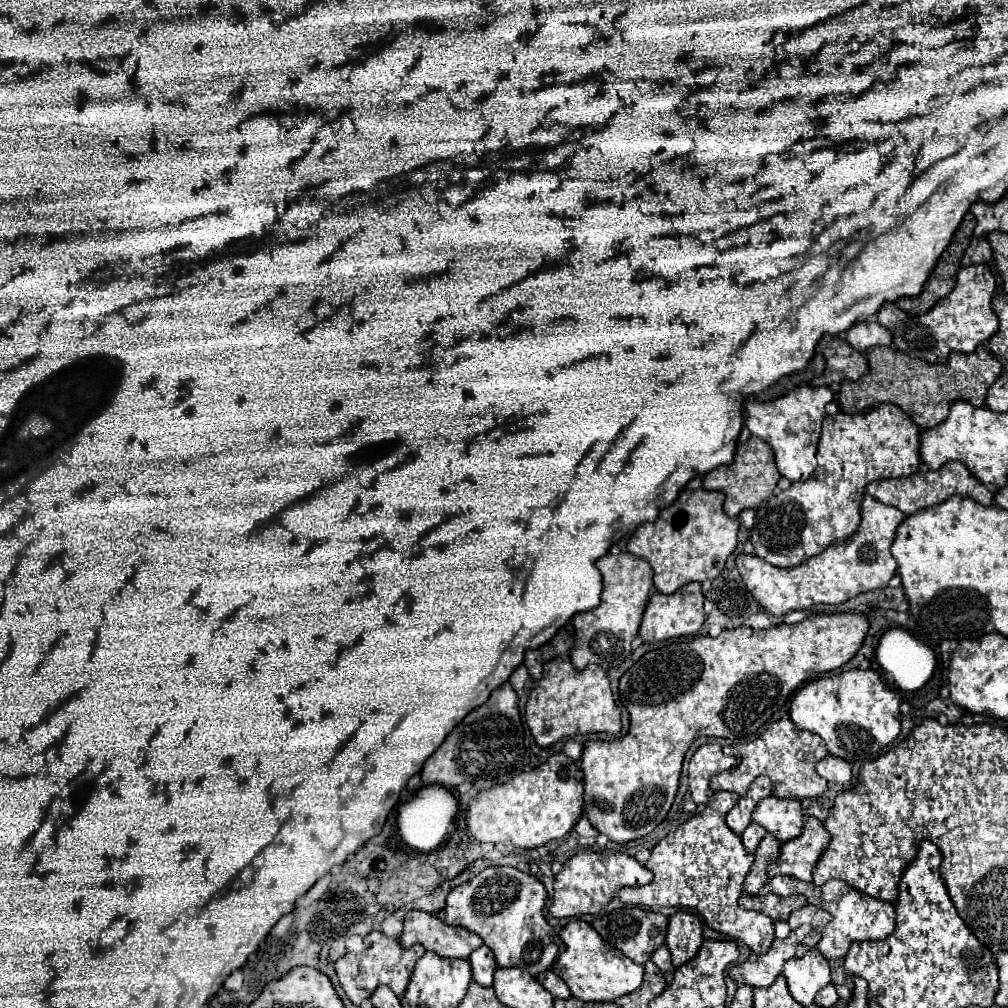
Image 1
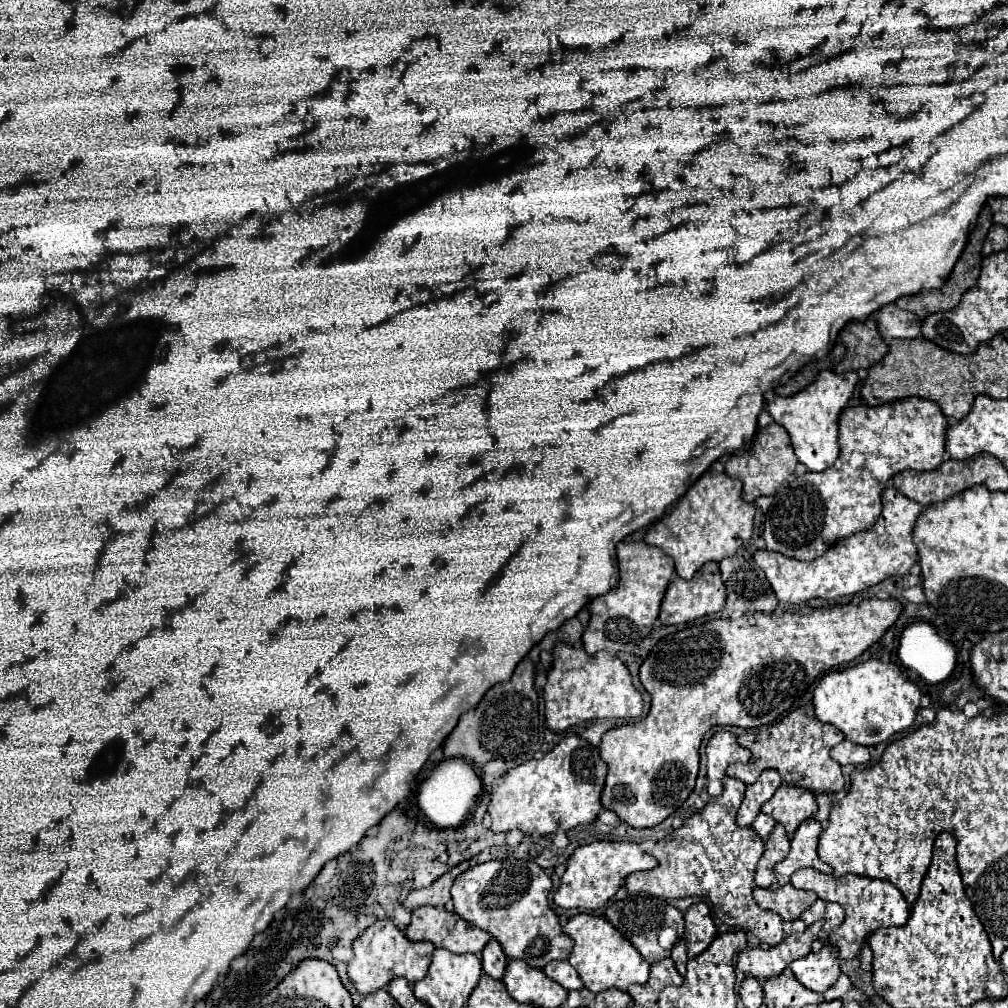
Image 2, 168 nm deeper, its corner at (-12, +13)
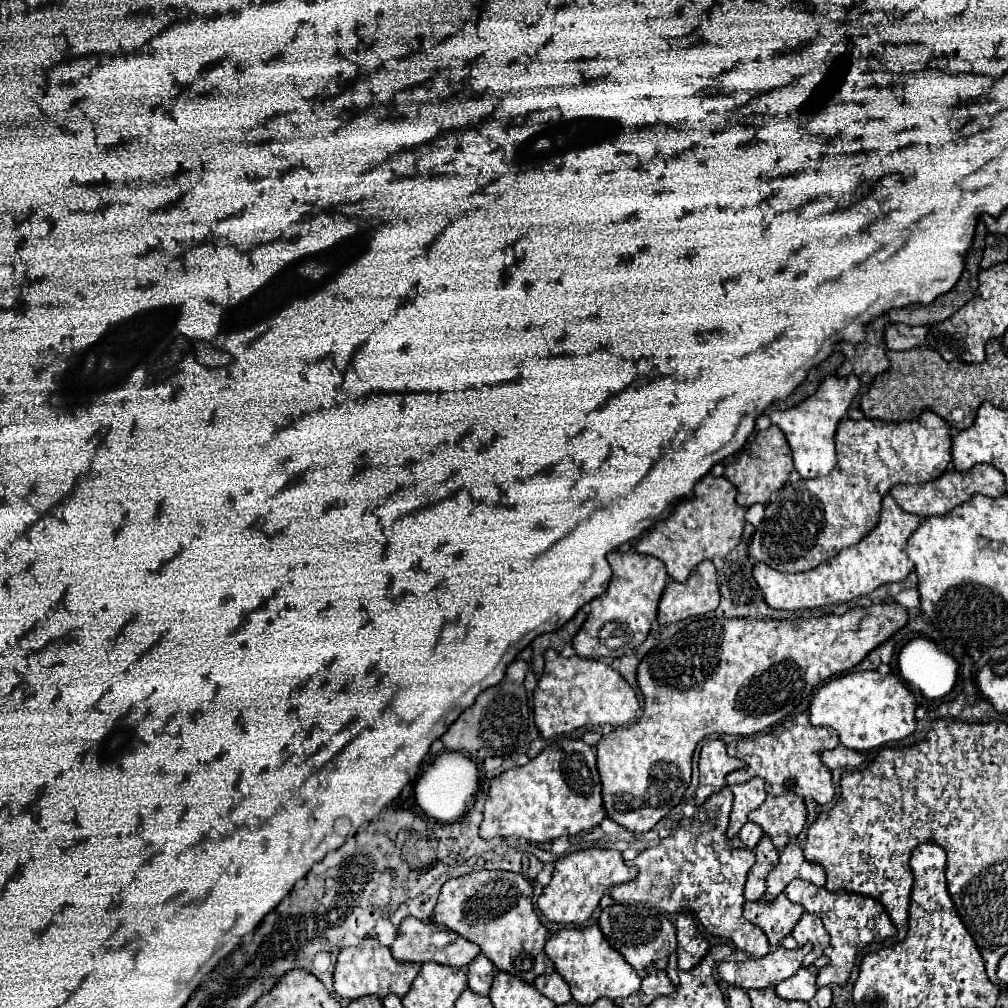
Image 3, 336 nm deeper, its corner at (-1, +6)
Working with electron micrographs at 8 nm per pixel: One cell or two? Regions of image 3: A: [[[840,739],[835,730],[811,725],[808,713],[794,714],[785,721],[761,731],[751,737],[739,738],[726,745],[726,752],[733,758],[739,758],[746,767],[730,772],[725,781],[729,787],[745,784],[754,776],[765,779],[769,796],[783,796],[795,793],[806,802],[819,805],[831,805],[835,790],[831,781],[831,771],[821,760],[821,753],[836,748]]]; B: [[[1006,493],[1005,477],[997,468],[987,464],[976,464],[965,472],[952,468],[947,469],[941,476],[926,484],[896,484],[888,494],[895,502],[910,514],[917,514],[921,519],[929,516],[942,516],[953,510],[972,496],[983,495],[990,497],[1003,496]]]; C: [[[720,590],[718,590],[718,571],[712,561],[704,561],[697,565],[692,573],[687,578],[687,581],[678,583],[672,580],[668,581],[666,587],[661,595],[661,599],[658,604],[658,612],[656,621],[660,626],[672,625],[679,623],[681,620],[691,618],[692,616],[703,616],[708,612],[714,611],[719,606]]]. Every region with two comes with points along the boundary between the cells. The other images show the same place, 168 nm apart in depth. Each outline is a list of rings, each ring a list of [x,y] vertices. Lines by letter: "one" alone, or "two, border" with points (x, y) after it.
A: one
B: one
C: one

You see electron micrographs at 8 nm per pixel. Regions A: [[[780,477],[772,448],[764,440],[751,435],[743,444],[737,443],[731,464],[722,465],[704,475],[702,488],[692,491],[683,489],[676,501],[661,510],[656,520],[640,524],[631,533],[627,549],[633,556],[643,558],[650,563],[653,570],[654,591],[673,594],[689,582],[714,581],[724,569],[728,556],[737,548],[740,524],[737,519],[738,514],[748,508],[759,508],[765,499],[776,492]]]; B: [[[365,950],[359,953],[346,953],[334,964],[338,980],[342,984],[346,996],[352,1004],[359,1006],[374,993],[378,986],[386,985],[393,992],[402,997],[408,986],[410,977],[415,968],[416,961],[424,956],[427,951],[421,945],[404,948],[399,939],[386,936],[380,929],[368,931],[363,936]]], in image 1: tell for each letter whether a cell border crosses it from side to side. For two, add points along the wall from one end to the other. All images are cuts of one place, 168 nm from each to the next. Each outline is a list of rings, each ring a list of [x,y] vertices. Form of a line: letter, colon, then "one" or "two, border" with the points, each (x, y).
A: two, border (702, 487), (708, 490), (721, 491), (724, 496), (723, 510), (736, 519)
B: one

